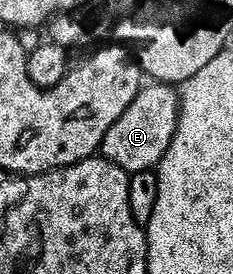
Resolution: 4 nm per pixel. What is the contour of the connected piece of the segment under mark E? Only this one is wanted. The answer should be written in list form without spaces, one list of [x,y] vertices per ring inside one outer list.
[[[159,82],[141,83],[130,106],[126,106],[126,110],[118,114],[114,126],[106,130],[98,149],[99,155],[114,162],[123,172],[129,174],[155,169],[162,154],[166,154],[166,146],[170,146],[170,138],[174,138],[179,109],[180,97],[173,85]]]

